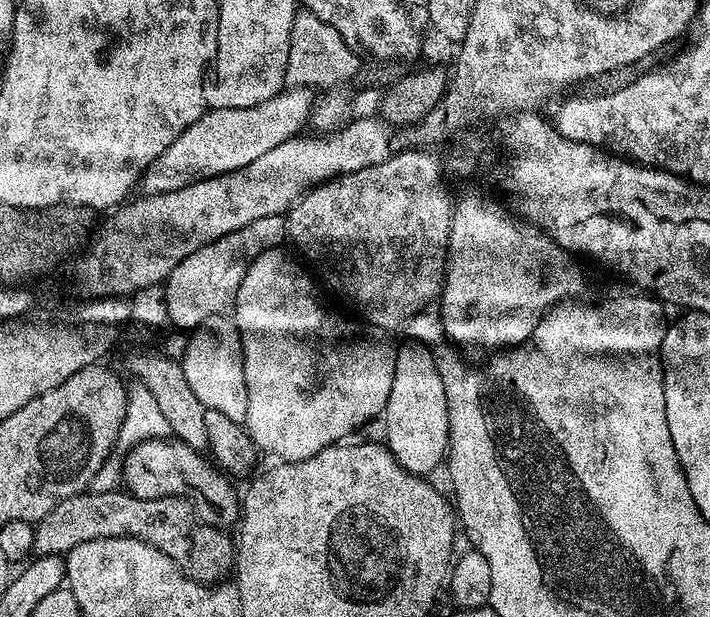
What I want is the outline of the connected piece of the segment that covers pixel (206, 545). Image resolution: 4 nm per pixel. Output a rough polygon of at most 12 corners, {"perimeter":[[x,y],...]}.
{"perimeter":[[88,491],[37,521],[35,557],[134,537],[223,581],[233,539],[176,497]]}

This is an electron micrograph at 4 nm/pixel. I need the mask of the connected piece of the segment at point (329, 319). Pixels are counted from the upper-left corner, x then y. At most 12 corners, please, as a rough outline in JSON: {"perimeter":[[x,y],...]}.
{"perimeter":[[281,250],[236,291],[244,427],[285,464],[379,417],[394,356]]}

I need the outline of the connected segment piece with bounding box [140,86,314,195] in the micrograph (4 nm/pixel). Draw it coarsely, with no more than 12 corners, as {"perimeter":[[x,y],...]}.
{"perimeter":[[309,89],[205,111],[144,171],[145,195],[241,169],[303,131]]}

